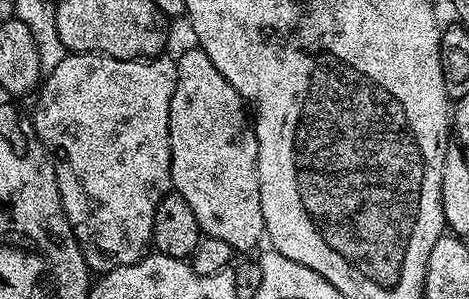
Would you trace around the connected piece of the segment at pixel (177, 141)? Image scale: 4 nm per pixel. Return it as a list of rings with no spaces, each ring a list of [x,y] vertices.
[[[192,46],[185,50],[181,56],[175,57],[176,61],[176,85],[174,86],[174,98],[170,98],[170,154],[172,155],[172,188],[178,194],[182,194],[182,198],[186,198],[190,210],[194,210],[194,218],[198,218],[198,226],[203,235],[210,238],[222,238],[222,242],[226,242],[226,246],[230,246],[237,253],[248,252],[251,248],[259,249],[262,241],[265,239],[264,219],[262,218],[262,198],[260,197],[260,183],[258,182],[258,138],[256,137],[256,129],[253,121],[250,119],[249,109],[246,107],[246,101],[240,97],[238,90],[234,90],[234,86],[230,86],[230,82],[226,82],[226,78],[222,78],[222,74],[218,71],[218,66],[214,66],[214,62],[210,62],[210,58],[205,54],[199,46]]]

